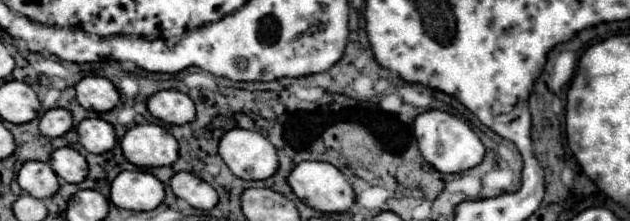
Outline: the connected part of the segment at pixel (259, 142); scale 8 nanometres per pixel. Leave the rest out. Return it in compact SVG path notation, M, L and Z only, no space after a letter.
M229 130L219 142L219 156L243 180L265 180L279 168L277 150L259 132Z

